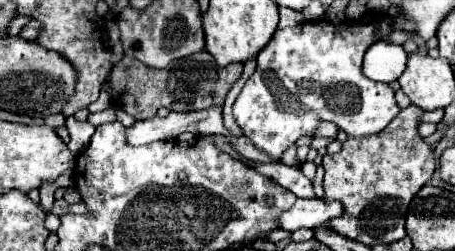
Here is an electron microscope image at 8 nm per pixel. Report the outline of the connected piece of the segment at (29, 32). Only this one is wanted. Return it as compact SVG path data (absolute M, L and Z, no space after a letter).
M31 19L31 21L21 29L19 37L21 37L21 39L25 39L25 41L33 41L33 39L37 37L39 29L41 29L41 23L39 23L39 21L35 21L35 19Z

